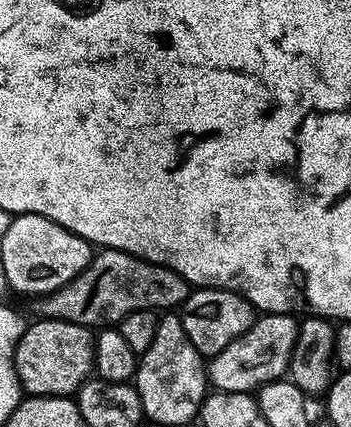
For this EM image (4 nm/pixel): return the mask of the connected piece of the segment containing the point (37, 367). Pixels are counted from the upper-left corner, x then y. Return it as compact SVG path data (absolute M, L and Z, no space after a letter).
M36 319L24 330L16 348L20 388L33 397L66 397L75 394L93 376L96 342L89 326L65 321Z

